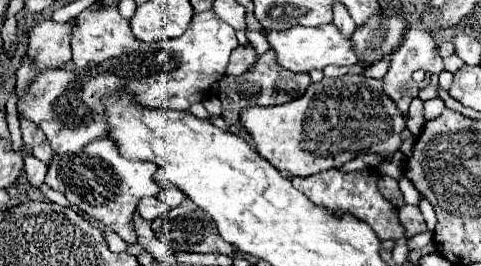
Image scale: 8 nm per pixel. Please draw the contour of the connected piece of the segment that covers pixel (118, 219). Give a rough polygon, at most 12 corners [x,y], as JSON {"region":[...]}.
{"region":[[112,139],[54,155],[46,183],[134,243],[152,161]]}

